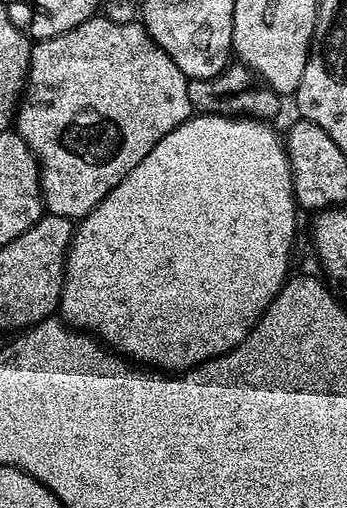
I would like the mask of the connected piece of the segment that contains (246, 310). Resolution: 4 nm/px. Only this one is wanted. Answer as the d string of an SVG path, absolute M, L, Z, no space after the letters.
M195 113L192 114L190 119L185 120L181 125L177 125L177 129L165 133L165 137L161 137L157 141L157 145L153 145L153 149L149 149L149 153L145 153L145 157L141 157L141 161L137 165L133 165L133 169L129 169L129 173L125 173L125 177L121 177L121 181L117 186L84 219L78 220L71 237L71 245L67 249L67 257L63 269L63 292L59 298L58 314L61 316L64 324L76 331L87 332L92 336L98 337L110 350L126 357L128 360L134 361L136 364L146 365L148 368L158 369L163 373L190 371L198 363L216 359L219 355L225 355L228 351L232 351L252 331L256 321L263 315L263 310L270 305L273 297L277 297L277 293L289 278L287 262L291 259L291 246L295 243L295 211L297 212L297 204L295 202L295 190L291 184L291 166L287 161L287 148L280 132L278 135L271 126L270 122L262 119Z

